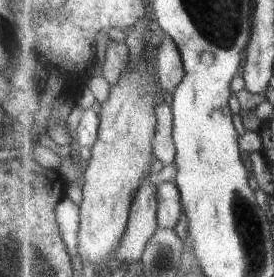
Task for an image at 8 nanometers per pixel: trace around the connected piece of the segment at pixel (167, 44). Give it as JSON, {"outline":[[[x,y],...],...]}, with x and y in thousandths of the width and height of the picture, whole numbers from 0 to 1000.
{"outline":[[[609,123],[595,134],[584,166],[573,173],[577,285],[595,332],[639,343],[668,285],[682,278],[679,235],[646,152]]]}

